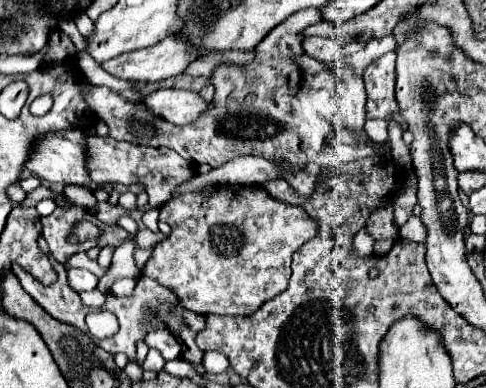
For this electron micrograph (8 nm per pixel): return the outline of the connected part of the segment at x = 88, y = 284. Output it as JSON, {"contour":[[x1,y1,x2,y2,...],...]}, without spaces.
{"contour":[[67,269,67,277,69,277,69,283,71,287,81,293,81,291,91,291,97,287,97,277,87,271,87,269]]}

